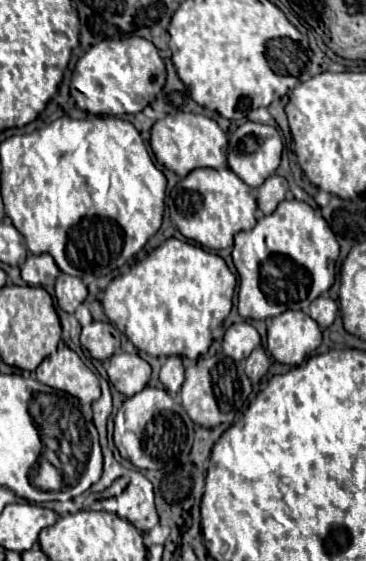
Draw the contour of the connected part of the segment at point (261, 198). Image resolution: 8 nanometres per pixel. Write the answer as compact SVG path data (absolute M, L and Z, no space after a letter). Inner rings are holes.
M270 175L256 191L258 195L258 207L264 215L270 215L278 203L286 197L288 193L288 181L284 177L278 177L278 175Z

